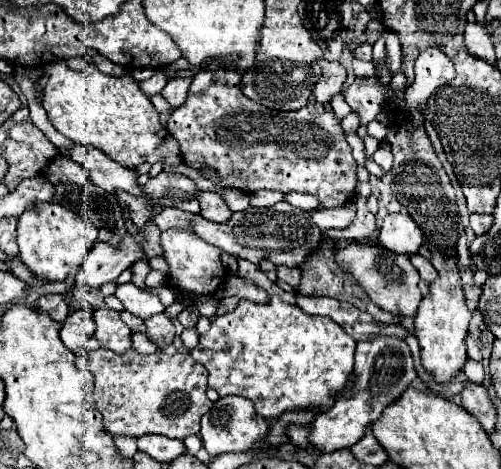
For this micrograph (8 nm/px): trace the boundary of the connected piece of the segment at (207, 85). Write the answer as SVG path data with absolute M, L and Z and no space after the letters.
M228 68L200 70L194 76L186 104L168 118L168 132L180 142L184 162L196 170L214 170L222 188L248 194L258 190L312 194L324 208L348 204L356 188L356 160L334 112L326 112L314 100L296 112L268 110L242 94L240 78Z

